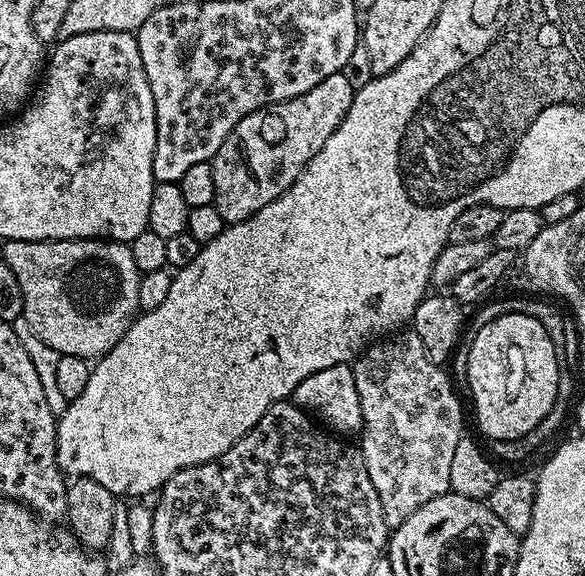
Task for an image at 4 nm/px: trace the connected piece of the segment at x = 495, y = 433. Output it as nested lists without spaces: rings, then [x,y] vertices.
[[[508,313],[499,319],[491,319],[491,323],[487,323],[472,335],[474,337],[473,342],[469,345],[469,358],[465,361],[465,373],[469,376],[469,393],[473,396],[473,409],[477,412],[477,425],[489,436],[490,442],[519,439],[519,435],[527,435],[527,431],[531,431],[531,427],[539,427],[539,423],[543,423],[543,415],[547,415],[547,411],[551,411],[551,407],[559,399],[560,393],[557,392],[561,389],[561,365],[557,362],[560,361],[559,355],[551,343],[551,335],[547,335],[547,331],[539,319],[526,313]]]

